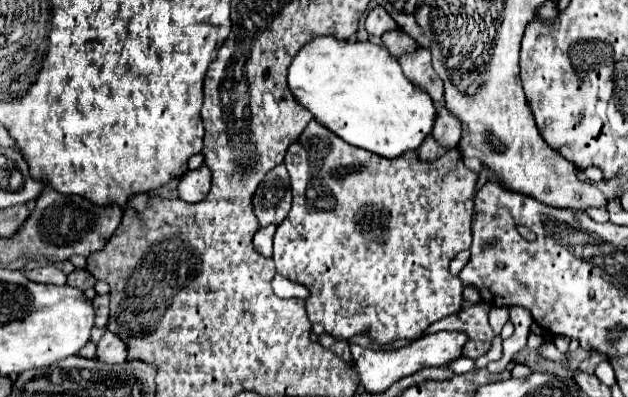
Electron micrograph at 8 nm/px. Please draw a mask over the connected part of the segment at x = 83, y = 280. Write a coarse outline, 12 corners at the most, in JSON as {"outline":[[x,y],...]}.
{"outline":[[74,269],[68,285],[86,291],[96,279],[86,269]]}

